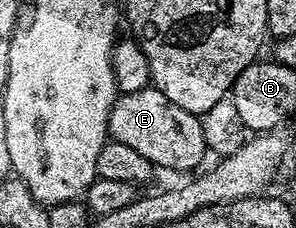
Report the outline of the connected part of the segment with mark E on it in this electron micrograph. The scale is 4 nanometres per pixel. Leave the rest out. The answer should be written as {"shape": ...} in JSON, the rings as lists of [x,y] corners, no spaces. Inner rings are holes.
{"shape":[[[151,85],[138,93],[117,94],[116,103],[110,109],[108,134],[111,142],[130,145],[130,149],[142,153],[146,161],[157,168],[165,167],[168,171],[195,172],[195,167],[203,161],[204,153],[209,150],[203,135],[201,116],[178,109],[170,97]]]}

